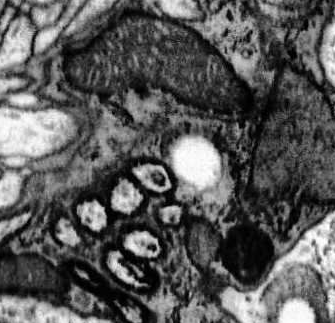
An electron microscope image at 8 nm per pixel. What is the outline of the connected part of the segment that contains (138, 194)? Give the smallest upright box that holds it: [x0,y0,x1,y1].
[106,174,144,216]

